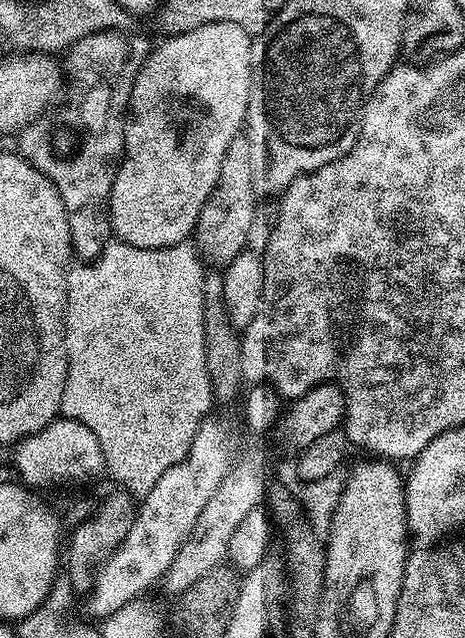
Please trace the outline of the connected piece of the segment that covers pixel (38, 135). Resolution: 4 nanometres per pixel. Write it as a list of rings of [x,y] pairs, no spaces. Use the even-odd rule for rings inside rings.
[[[104,29],[101,33],[92,33],[79,39],[66,50],[67,59],[63,61],[63,70],[67,78],[67,96],[64,98],[63,104],[52,113],[41,116],[34,123],[26,126],[16,138],[18,140],[16,148],[21,156],[30,161],[35,168],[41,165],[41,161],[49,161],[49,165],[53,165],[53,169],[44,169],[41,173],[47,175],[47,179],[51,179],[54,187],[61,185],[58,189],[59,195],[65,193],[63,207],[67,211],[67,227],[71,231],[73,257],[81,263],[94,261],[103,251],[103,247],[109,245],[113,237],[109,202],[101,201],[101,197],[105,197],[105,193],[111,195],[109,181],[115,183],[117,172],[114,169],[105,169],[105,161],[113,161],[113,165],[117,167],[121,165],[122,158],[113,157],[113,149],[117,149],[117,145],[125,145],[123,118],[127,113],[126,106],[128,106],[135,79],[139,75],[143,63],[149,57],[150,48],[151,41],[140,37],[137,31]],[[65,129],[69,129],[69,133],[77,133],[77,137],[81,137],[81,141],[65,141],[65,149],[81,149],[81,153],[77,153],[77,157],[57,157],[57,149],[53,149],[53,137],[65,137]]]

